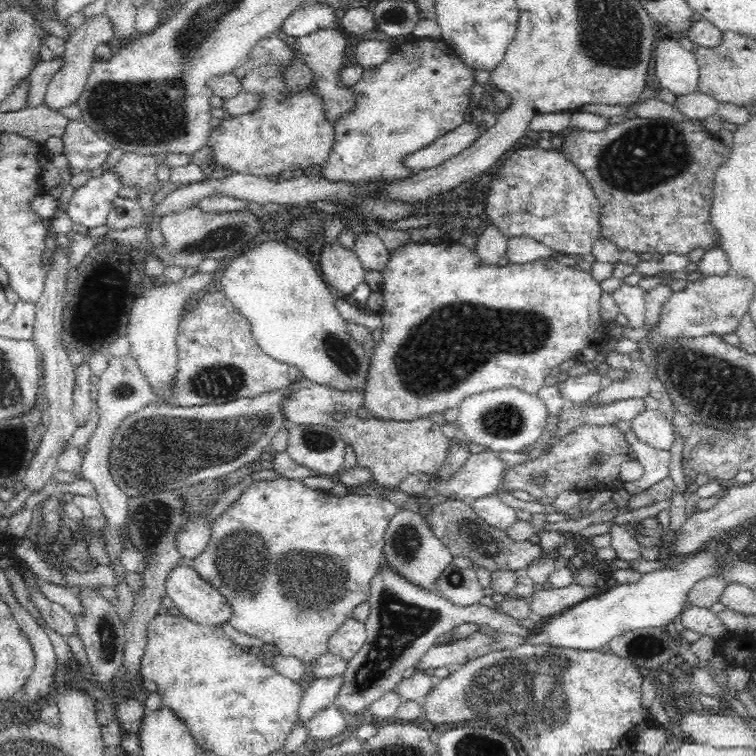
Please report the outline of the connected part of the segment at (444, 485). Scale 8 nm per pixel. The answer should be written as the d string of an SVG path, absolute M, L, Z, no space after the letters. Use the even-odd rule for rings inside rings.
M486 450L471 454L450 480L438 478L435 490L438 495L455 496L460 501L471 502L498 493L506 470L504 462L494 452Z

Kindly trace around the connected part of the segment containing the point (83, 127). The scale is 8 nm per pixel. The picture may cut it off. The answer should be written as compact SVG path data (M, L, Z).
M82 119L69 120L61 136L63 154L69 166L82 173L100 168L112 152L112 145L100 138Z

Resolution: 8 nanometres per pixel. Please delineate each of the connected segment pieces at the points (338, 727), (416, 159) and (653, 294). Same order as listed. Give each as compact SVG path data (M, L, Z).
M334 704L326 709L318 711L308 724L308 736L309 738L312 738L312 740L328 740L334 738L334 736L344 737L346 730L346 716L342 714Z
M467 118L464 124L460 124L454 130L447 132L443 137L437 138L430 146L408 155L403 165L410 170L415 170L415 172L424 172L440 166L442 162L450 160L468 148L482 132L485 132L484 130L487 130L484 123L479 129Z
M665 283L658 284L648 292L645 292L644 302L646 303L646 320L644 320L644 324L635 331L632 329L632 326L629 326L626 323L626 328L623 330L623 336L629 339L636 338L639 341L645 340L646 334L648 334L648 332L658 323L662 304L666 302L668 296L672 293L672 289Z

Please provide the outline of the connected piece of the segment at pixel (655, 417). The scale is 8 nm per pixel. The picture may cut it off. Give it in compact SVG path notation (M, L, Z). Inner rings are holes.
M644 410L630 422L638 439L655 450L670 451L674 441L671 422L659 410Z

